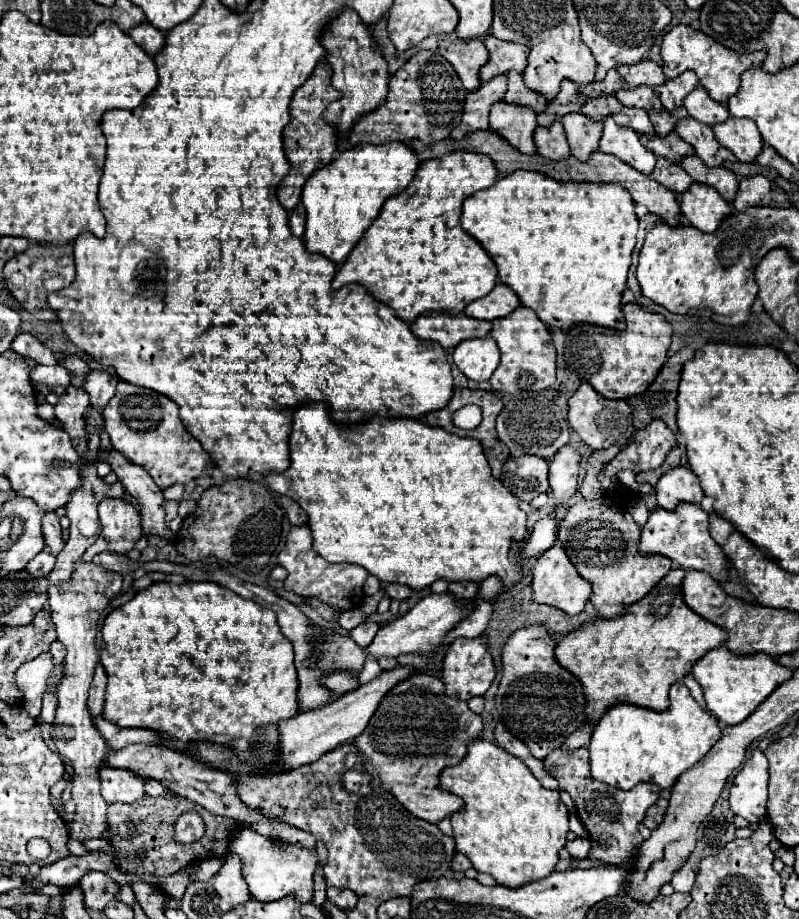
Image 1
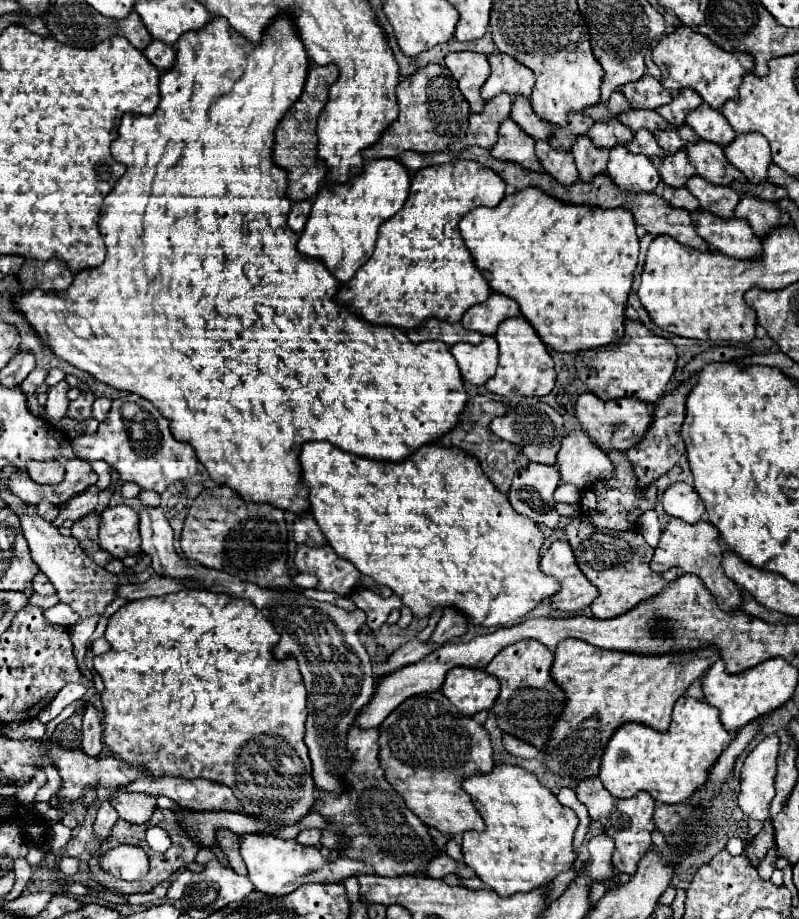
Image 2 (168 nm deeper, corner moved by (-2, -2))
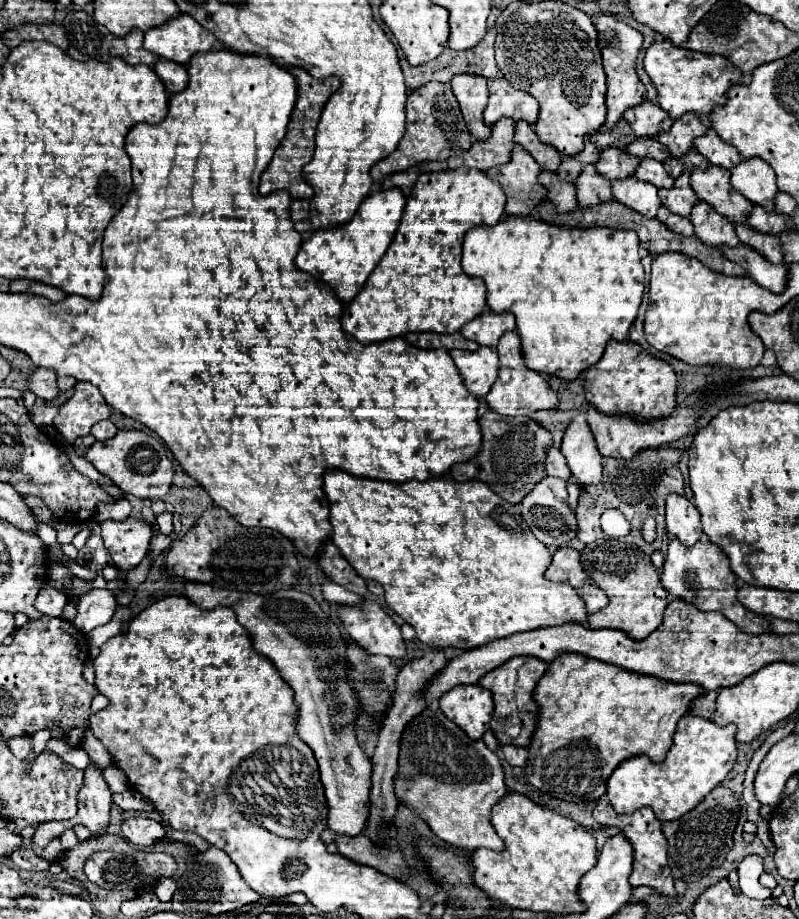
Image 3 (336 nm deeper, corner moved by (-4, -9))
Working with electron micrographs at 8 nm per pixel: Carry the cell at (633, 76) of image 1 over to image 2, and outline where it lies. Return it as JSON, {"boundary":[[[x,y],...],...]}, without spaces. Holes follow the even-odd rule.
{"boundary":[[[645,74],[645,76],[641,76],[641,80],[635,80],[633,84],[625,84],[625,88],[621,88],[621,92],[631,102],[631,108],[655,110],[655,108],[671,102],[671,92],[665,90],[659,82],[661,80]]]}

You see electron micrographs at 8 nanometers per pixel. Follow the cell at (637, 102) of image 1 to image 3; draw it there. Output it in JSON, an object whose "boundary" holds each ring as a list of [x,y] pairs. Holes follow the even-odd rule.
{"boundary":[[[635,139],[635,143],[627,147],[627,153],[631,153],[633,157],[653,157],[661,163],[669,157],[667,147],[659,145],[657,139]]]}

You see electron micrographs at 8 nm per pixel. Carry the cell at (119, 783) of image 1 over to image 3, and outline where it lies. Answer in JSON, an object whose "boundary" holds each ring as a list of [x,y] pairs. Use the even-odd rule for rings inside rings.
{"boundary":[[[131,817],[127,821],[123,821],[123,837],[139,847],[151,847],[157,841],[161,841],[165,837],[165,825],[153,819],[143,819],[143,817]]]}

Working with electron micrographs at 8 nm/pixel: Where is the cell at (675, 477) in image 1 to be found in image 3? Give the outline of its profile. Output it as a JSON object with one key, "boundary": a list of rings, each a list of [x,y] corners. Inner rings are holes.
{"boundary":[[[683,495],[667,497],[665,519],[667,519],[667,531],[687,547],[691,547],[703,535],[701,515],[693,507],[693,503]]]}

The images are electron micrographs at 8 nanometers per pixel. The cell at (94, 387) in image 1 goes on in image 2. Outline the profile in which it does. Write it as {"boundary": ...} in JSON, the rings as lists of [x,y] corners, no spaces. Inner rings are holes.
{"boundary":[[[97,396],[95,404],[93,404],[93,418],[99,420],[99,422],[103,422],[105,416],[107,416],[107,412],[109,412],[109,408],[111,408],[111,402],[113,400],[107,398],[107,396]]]}

